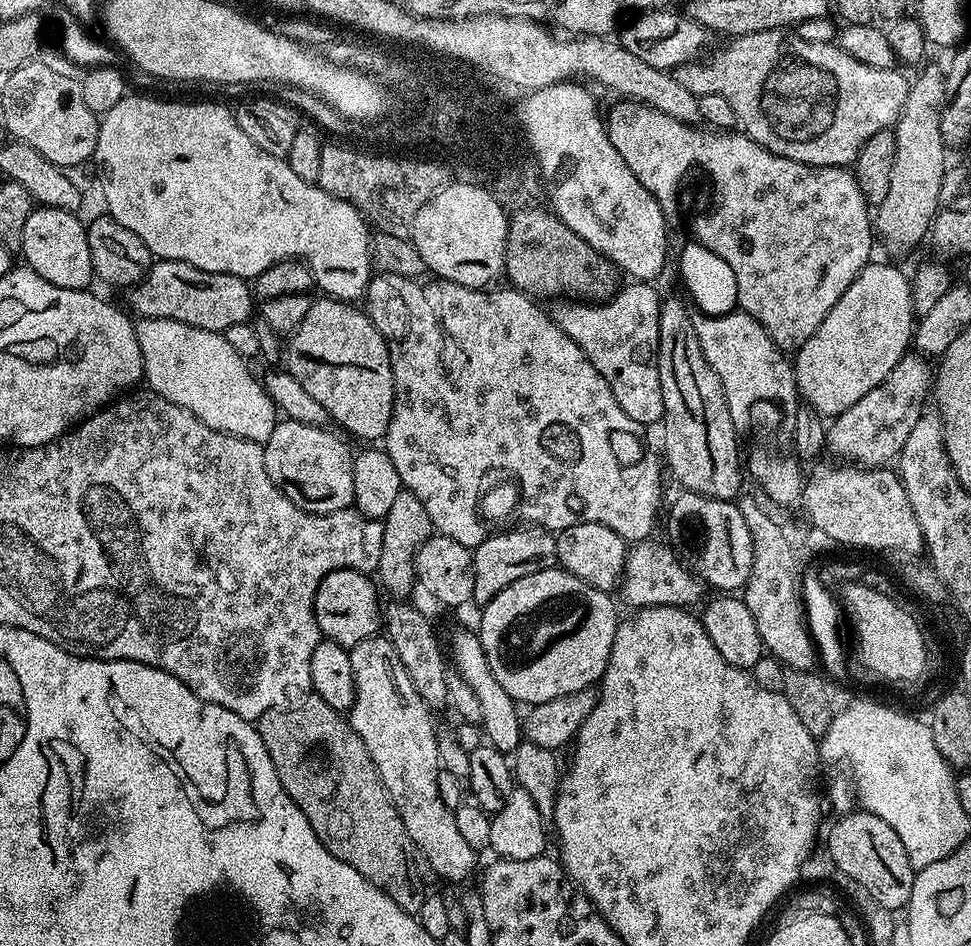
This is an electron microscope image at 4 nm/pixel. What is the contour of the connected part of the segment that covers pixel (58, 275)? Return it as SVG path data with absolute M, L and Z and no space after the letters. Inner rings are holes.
M43 206L33 207L30 218L26 218L19 246L19 251L24 252L23 263L54 286L84 290L91 285L88 283L93 283L88 229L85 221L80 221L80 218L75 212Z

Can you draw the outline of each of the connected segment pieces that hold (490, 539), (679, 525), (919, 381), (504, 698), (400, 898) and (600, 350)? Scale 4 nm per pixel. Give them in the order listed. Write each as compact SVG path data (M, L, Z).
M513 526L505 531L487 536L479 546L472 549L474 562L474 594L471 603L483 606L494 598L510 582L518 582L518 578L526 578L526 574L534 574L538 570L557 567L556 536L547 528L535 526Z
M681 491L668 512L667 543L686 567L720 594L736 594L750 578L752 544L750 531L737 505L731 500L715 500L702 494Z
M916 350L905 354L877 388L870 390L870 394L862 394L850 410L827 425L827 451L856 466L878 468L891 465L899 457L902 446L906 446L906 437L910 430L914 430L914 422L924 415L924 403L930 400L934 388L934 368L927 363L931 364Z
M458 629L452 636L452 656L456 659L455 671L466 682L466 686L474 690L478 703L482 706L483 739L500 752L515 753L522 743L522 712L516 701L510 698L510 694L502 690L498 678L494 678L494 670L490 670L490 662L486 662L479 635L475 631Z
M309 694L305 700L293 708L272 708L255 721L254 727L259 732L266 750L270 754L270 762L274 762L274 770L292 801L306 814L306 822L314 830L314 834L346 866L354 866L362 878L366 878L378 890L382 890L404 912L419 914L426 895L424 884L412 865L414 849L410 834L406 834L406 826L358 734L351 723L341 713L326 706L322 698Z
M628 282L603 302L573 302L560 298L550 308L554 323L586 354L606 378L618 406L641 426L659 425L664 418L662 382L659 381L659 314L662 296L648 282Z

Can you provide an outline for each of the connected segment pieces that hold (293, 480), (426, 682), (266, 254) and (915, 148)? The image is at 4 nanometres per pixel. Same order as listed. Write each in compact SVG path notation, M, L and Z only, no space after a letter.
M284 418L276 423L274 434L270 434L262 446L270 482L274 482L294 506L323 516L327 512L353 507L354 498L354 448L347 444L349 441L339 431L331 432L330 429Z
M392 602L392 605L385 607L382 612L382 632L388 637L390 646L398 653L398 659L410 678L414 690L418 690L418 698L426 702L433 710L442 709L447 705L446 678L449 675L448 669L444 666L444 656L440 650L440 640L432 629L432 624L408 602Z
M129 94L103 113L99 122L94 164L100 167L107 215L138 234L153 257L245 278L261 276L284 260L295 260L307 264L325 297L356 302L367 293L372 268L368 221L350 202L334 198L313 181L298 178L285 157L266 154L262 146L254 146L238 126L231 107L179 104Z
M928 68L917 80L913 79L894 125L896 153L894 171L890 174L890 190L874 212L875 235L879 239L881 236L892 252L908 252L915 244L926 240L932 230L932 221L942 207L940 191L944 188L946 145L942 142L940 115L946 99L944 77L941 69L939 72L936 68Z

